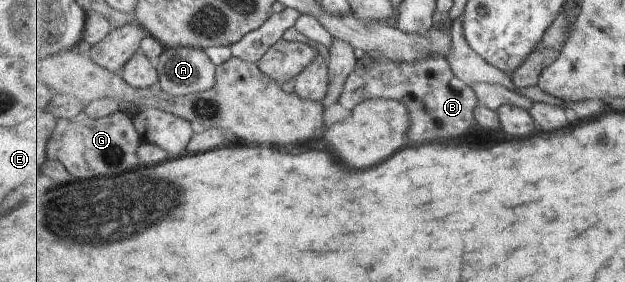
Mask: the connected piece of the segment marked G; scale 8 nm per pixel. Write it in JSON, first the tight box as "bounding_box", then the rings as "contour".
{"bounding_box":[47,110,142,180],"contour":[[[122,110],[103,119],[95,119],[86,112],[71,118],[61,117],[47,136],[50,160],[64,164],[76,180],[95,180],[138,169],[141,161],[137,152],[142,140],[133,119]]]}

